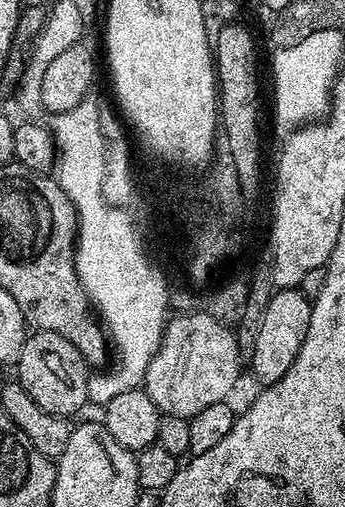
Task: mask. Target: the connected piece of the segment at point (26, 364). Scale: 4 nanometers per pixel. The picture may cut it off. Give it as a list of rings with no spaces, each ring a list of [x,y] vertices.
[[[31,331],[24,342],[24,350],[20,350],[20,358],[16,365],[17,383],[40,406],[40,410],[48,410],[48,414],[56,414],[67,418],[87,407],[89,396],[89,382],[92,375],[91,365],[86,359],[68,342],[68,338],[60,338],[60,334],[51,332]]]

